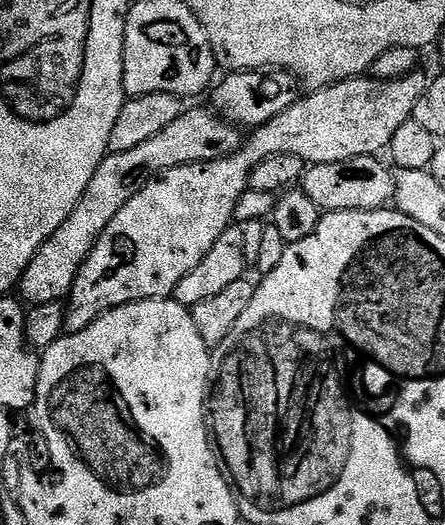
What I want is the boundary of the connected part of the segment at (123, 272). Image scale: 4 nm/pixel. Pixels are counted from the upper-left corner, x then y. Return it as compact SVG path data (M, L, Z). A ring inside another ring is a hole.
M416 72L401 80L378 82L373 77L360 76L326 86L323 90L300 97L298 102L285 108L281 116L273 116L273 120L264 126L254 127L250 131L251 139L248 142L246 139L234 154L208 162L169 168L162 174L156 174L139 189L133 200L129 200L129 204L125 204L125 208L121 208L121 212L117 212L117 216L113 216L113 220L109 220L109 228L101 232L93 252L89 252L81 272L77 272L77 280L65 299L67 318L63 322L64 331L68 334L81 332L105 312L130 302L172 297L177 284L181 284L181 280L185 280L185 276L189 276L189 272L193 272L193 268L205 260L205 252L209 252L209 248L217 244L221 232L232 225L237 200L241 200L243 193L249 189L253 168L269 160L269 156L295 154L304 164L316 166L353 160L366 154L375 156L380 153L378 150L386 151L397 128L412 121L417 100L421 100L428 81L428 75Z

